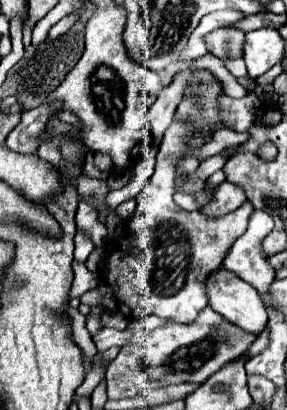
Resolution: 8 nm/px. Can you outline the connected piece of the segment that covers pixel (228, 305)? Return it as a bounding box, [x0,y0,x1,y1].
[206,268,268,336]

